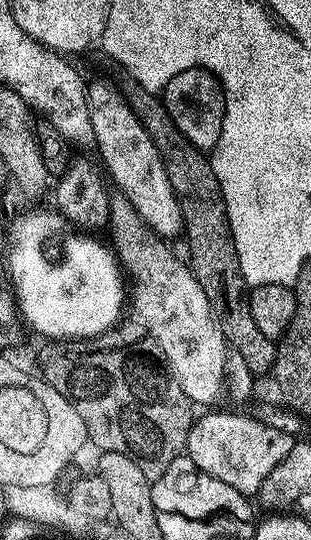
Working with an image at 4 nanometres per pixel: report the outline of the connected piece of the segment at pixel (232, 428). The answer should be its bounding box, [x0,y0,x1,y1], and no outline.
[185,411,295,495]

